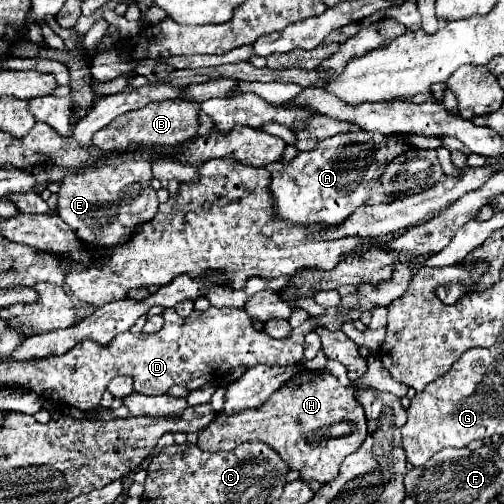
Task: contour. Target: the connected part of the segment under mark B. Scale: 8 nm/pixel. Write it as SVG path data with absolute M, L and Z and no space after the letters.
M194 100L154 102L154 104L148 104L146 108L126 112L118 116L118 120L112 120L106 128L102 128L102 132L94 134L92 144L100 148L102 152L128 150L130 146L158 146L158 148L178 146L196 134L200 126L198 112L200 112L200 104L194 104Z

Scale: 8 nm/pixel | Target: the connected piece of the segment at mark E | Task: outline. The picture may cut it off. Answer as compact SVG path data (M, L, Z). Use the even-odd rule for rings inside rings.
M124 162L118 166L104 166L80 174L68 174L60 184L56 214L74 230L74 234L96 250L122 246L130 240L134 228L148 222L158 212L158 196L150 186L150 162Z

